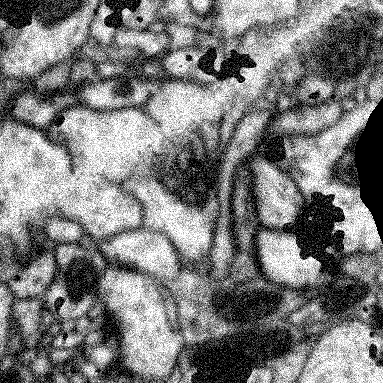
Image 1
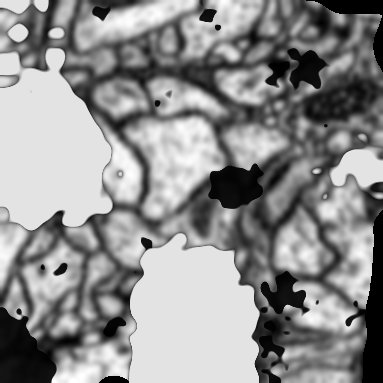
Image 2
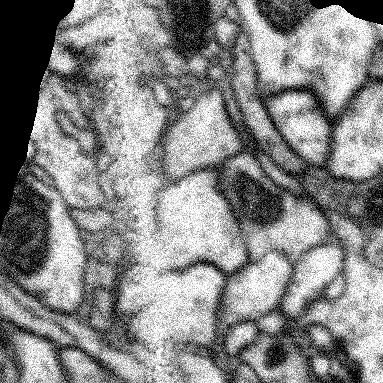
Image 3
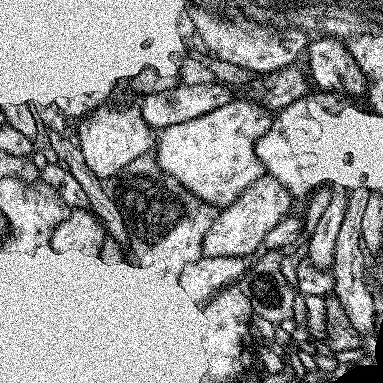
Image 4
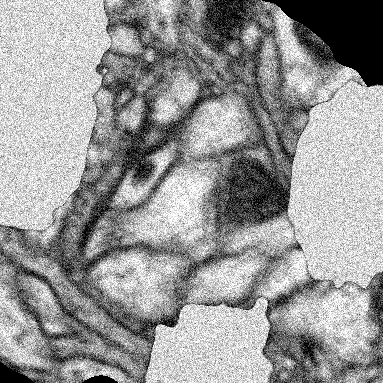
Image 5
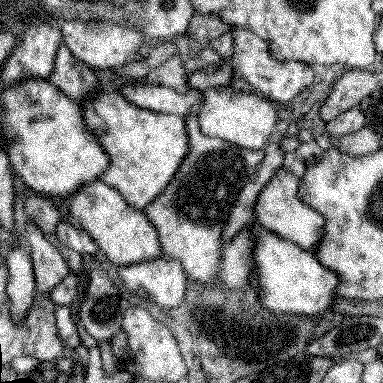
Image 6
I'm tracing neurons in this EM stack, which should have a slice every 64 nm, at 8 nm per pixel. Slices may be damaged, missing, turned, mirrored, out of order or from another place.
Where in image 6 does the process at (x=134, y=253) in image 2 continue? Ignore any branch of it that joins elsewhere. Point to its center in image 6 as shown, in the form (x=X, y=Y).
(x=125, y=235)

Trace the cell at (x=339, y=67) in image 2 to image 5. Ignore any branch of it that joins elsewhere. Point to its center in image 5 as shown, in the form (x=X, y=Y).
(x=195, y=7)

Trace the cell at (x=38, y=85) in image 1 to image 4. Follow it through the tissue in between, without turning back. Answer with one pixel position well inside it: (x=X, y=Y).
(x=229, y=74)

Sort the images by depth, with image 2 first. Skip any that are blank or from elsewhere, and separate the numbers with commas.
2, 3, 5, 1, 4, 6

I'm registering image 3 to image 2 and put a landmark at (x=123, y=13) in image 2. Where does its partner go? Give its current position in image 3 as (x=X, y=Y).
(x=54, y=250)

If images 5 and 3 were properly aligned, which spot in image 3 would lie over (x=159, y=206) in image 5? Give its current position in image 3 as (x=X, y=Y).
(x=171, y=235)

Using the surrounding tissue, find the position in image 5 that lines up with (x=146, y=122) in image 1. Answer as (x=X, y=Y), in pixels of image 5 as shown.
(x=185, y=176)

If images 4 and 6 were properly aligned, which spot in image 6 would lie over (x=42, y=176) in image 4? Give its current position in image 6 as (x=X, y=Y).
(x=325, y=155)

